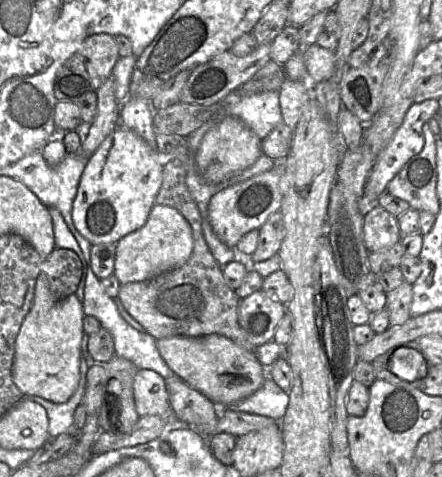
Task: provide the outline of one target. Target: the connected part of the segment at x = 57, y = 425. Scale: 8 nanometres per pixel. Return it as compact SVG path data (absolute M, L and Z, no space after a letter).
M81 355L79 383L72 396L66 402L55 403L39 396L25 396L40 404L46 410L48 418L48 434L50 437L56 437L63 433L70 434L74 437L78 435L80 430L77 430L74 426L73 415L75 409L82 401L89 366L90 364Z

